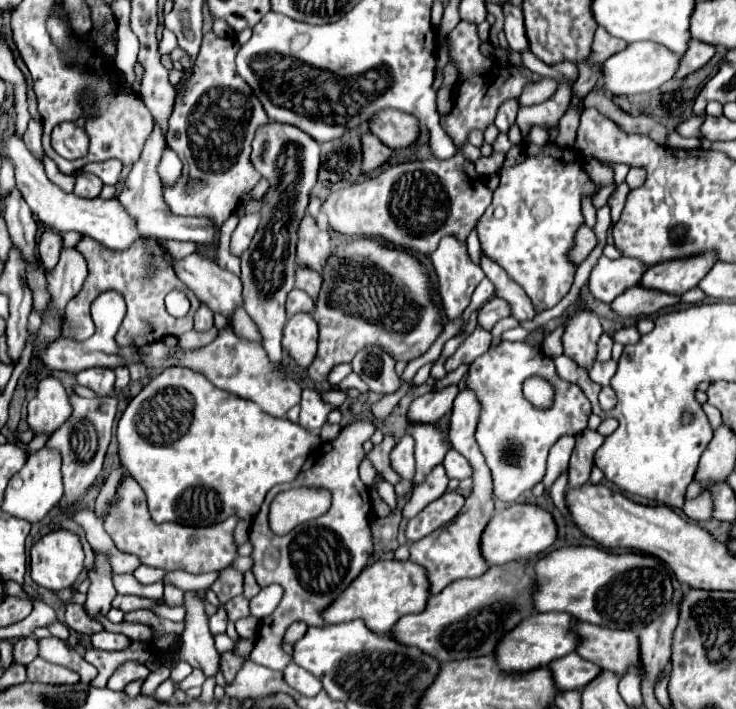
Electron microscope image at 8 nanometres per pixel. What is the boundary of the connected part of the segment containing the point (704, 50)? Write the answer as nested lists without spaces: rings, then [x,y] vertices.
[[[691,40],[689,48],[687,48],[687,52],[683,56],[683,64],[679,66],[679,72],[675,76],[685,78],[685,76],[697,72],[699,68],[703,68],[715,56],[715,52],[717,52],[715,46],[705,44],[701,40]]]

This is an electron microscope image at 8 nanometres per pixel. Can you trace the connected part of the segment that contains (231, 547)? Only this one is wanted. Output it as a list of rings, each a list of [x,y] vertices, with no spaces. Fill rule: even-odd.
[[[127,474],[117,486],[115,502],[111,504],[111,510],[107,512],[105,518],[105,530],[121,552],[135,554],[141,560],[141,564],[161,570],[185,570],[191,574],[201,574],[201,572],[219,572],[231,566],[233,560],[239,556],[237,542],[233,538],[237,522],[239,522],[237,516],[229,516],[225,522],[207,528],[191,528],[175,522],[155,524],[149,516],[143,488]]]

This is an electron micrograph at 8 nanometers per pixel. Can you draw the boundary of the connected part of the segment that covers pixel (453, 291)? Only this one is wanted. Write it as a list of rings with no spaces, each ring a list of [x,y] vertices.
[[[445,236],[439,242],[439,248],[431,254],[431,262],[435,266],[435,274],[437,274],[437,282],[439,282],[439,296],[441,296],[443,312],[447,314],[449,320],[453,320],[453,318],[461,316],[461,312],[469,306],[471,294],[477,288],[477,284],[485,278],[485,274],[483,274],[481,266],[471,260],[471,256],[467,252],[467,244],[463,244],[455,236]]]

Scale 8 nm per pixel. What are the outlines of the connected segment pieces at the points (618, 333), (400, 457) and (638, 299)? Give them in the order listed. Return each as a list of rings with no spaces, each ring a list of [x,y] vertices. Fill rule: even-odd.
[[[631,326],[631,328],[621,328],[621,330],[615,330],[613,334],[611,334],[611,338],[615,340],[615,342],[619,342],[619,344],[635,344],[637,340],[639,340],[639,332],[637,332],[637,328],[635,326]]]
[[[405,434],[397,444],[395,448],[391,450],[389,458],[391,458],[391,468],[405,480],[411,480],[413,478],[413,472],[415,472],[415,458],[413,458],[413,436],[411,434]]]
[[[635,286],[635,288],[629,288],[627,292],[623,292],[623,296],[617,296],[611,306],[619,316],[637,318],[637,316],[655,314],[661,308],[675,306],[679,302],[681,302],[679,296],[659,292],[653,288],[645,288],[645,286]]]

